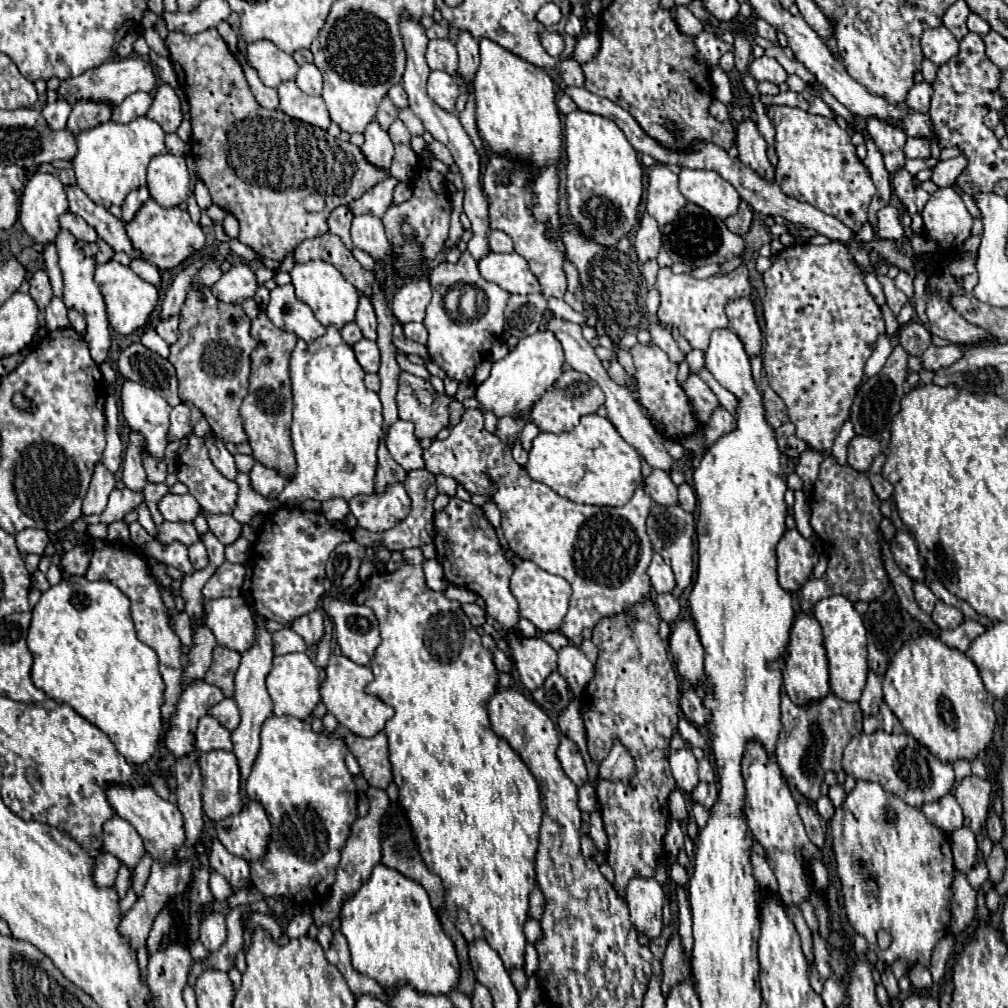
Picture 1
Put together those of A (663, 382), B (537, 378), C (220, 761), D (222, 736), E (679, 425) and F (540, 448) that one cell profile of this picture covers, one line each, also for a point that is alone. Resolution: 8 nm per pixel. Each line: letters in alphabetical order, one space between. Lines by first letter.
A E
B
C
D
F

